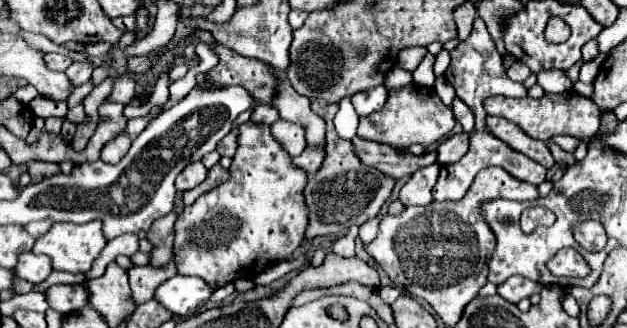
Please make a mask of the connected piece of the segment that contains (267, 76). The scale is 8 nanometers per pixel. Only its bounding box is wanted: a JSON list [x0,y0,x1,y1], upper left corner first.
[203,44,279,104]

